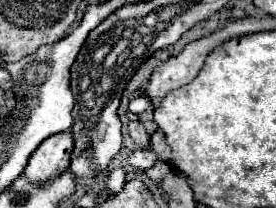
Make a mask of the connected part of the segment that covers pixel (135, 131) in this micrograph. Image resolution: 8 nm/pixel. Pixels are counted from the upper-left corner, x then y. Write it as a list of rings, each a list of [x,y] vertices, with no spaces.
[[[131,121],[131,123],[127,125],[127,129],[129,129],[131,139],[133,139],[137,145],[141,145],[143,149],[151,149],[149,135],[147,135],[147,131],[145,131],[145,125],[143,125],[143,123],[135,123],[135,121]]]

